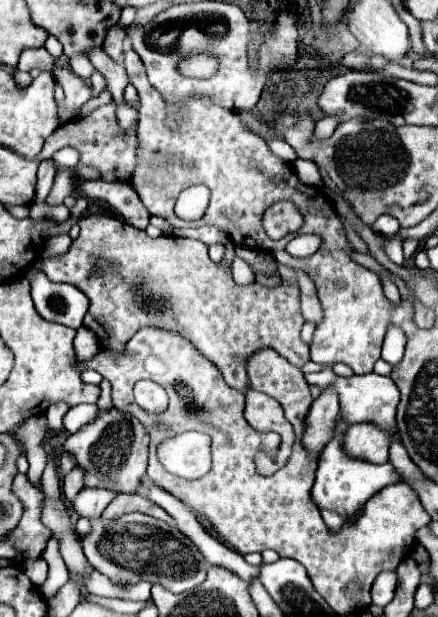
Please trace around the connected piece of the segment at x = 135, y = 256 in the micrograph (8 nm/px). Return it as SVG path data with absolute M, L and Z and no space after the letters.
M93 213L79 221L81 235L73 241L71 249L53 259L43 259L43 273L55 283L71 283L89 297L89 311L85 315L85 327L101 339L103 349L123 351L125 343L141 327L163 327L169 331L181 331L207 359L211 359L223 373L227 385L245 393L247 357L263 347L273 347L279 355L293 365L303 367L309 361L309 346L301 341L303 315L299 309L299 289L295 285L281 283L275 289L251 283L245 287L235 285L231 271L209 259L207 245L197 239L183 237L157 237L151 239L145 231L123 223L119 217L107 213Z

